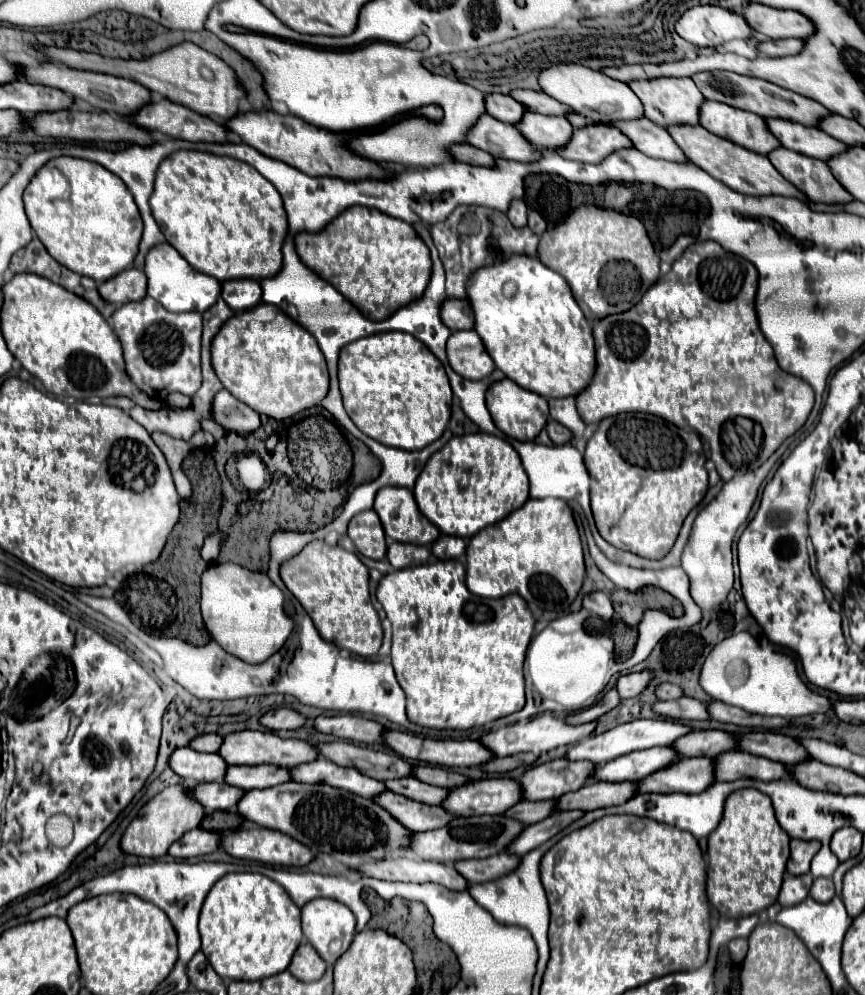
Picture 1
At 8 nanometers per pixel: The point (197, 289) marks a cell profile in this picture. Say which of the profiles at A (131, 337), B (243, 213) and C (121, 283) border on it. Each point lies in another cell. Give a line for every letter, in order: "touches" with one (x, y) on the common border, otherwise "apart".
A: touches (171, 311)
B: touches (191, 265)
C: touches (146, 282)

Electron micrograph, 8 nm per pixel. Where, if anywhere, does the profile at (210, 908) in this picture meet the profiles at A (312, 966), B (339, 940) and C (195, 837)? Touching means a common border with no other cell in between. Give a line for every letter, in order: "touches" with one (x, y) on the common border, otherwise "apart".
A: touches (294, 952)
B: touches (301, 924)
C: apart

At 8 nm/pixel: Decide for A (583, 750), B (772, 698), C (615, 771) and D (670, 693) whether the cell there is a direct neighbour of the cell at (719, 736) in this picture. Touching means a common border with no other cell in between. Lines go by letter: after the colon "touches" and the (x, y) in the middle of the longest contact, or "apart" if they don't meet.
A: touches (679, 737)
B: apart
C: touches (673, 751)
D: apart

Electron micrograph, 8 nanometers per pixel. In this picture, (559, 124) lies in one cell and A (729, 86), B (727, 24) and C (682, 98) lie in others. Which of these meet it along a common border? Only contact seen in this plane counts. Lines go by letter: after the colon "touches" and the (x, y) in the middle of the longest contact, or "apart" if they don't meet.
A: apart
B: apart
C: apart

